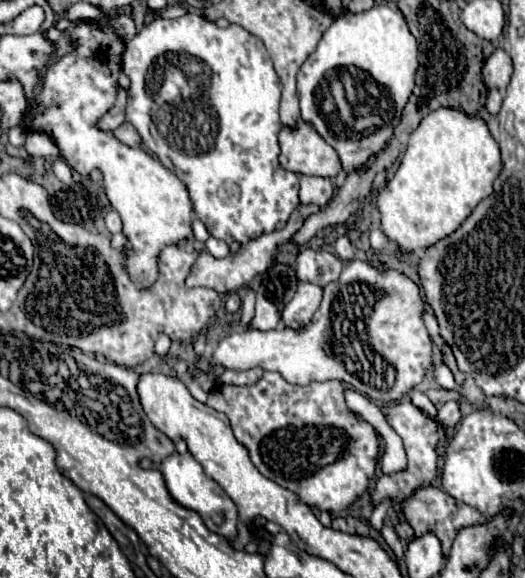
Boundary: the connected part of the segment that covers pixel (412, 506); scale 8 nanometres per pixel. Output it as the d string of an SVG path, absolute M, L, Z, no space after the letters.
M424 485L420 489L414 491L414 495L410 495L404 503L402 503L402 517L408 521L408 525L414 529L414 535L422 535L426 533L428 529L434 531L438 535L438 539L442 541L442 549L444 549L444 555L448 555L450 551L450 545L458 533L458 529L462 527L468 527L468 525L476 525L476 523L484 523L488 521L486 517L482 517L478 511L474 511L472 507L468 507L466 503L460 503L458 499L450 497L448 493L440 491L440 489L434 489L430 485Z

